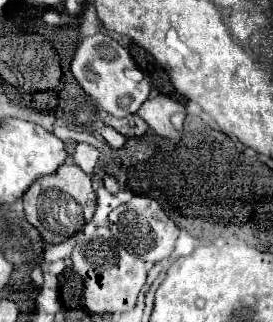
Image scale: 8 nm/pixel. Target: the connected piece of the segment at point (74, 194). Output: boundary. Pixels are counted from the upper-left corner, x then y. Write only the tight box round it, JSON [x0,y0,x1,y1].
[23,164,97,246]

